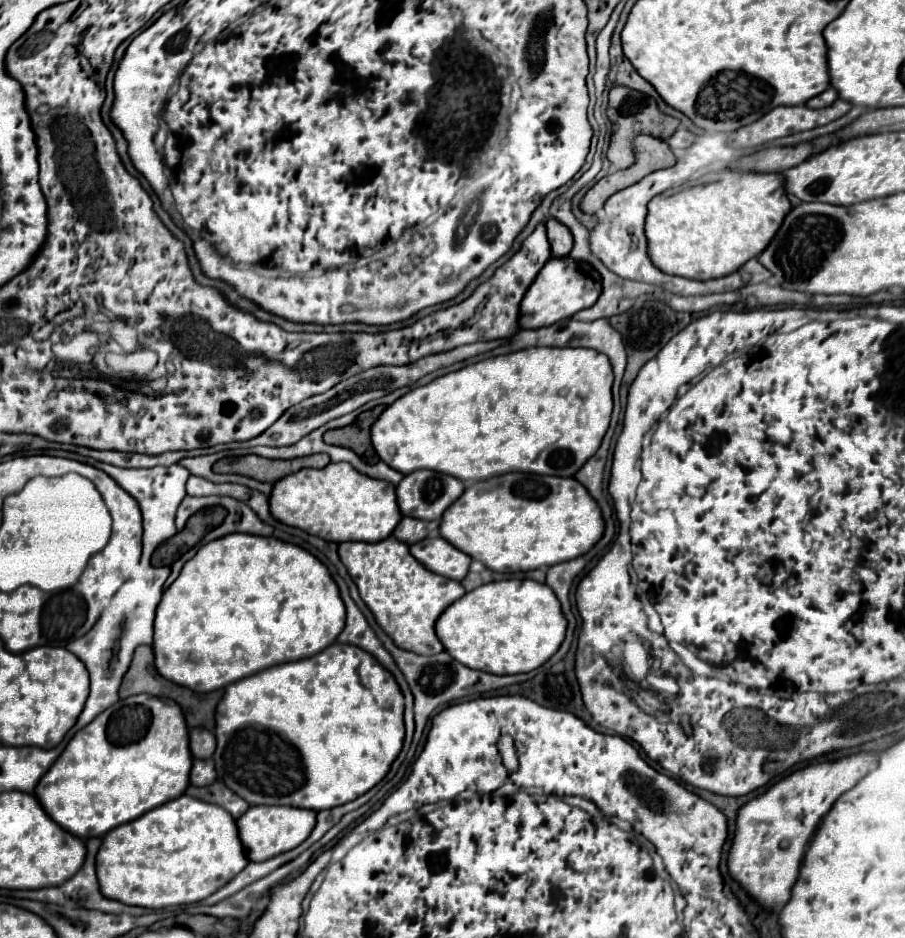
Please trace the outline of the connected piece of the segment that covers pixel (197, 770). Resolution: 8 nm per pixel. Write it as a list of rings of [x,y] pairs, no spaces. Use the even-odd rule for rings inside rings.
[[[193,761],[189,783],[195,787],[207,787],[217,779],[213,761]]]

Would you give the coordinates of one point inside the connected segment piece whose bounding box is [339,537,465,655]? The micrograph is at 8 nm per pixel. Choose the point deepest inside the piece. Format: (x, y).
(406, 599)

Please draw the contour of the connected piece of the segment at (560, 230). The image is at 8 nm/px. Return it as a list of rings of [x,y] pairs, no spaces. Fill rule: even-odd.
[[[549,219],[545,223],[545,227],[547,227],[547,237],[549,237],[549,243],[553,249],[553,257],[567,257],[569,251],[573,249],[571,231],[557,219]]]

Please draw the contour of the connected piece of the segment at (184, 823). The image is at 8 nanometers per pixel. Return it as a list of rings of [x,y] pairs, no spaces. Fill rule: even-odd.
[[[181,795],[103,837],[97,851],[97,881],[107,899],[161,909],[209,897],[247,863],[235,819],[217,805]]]

